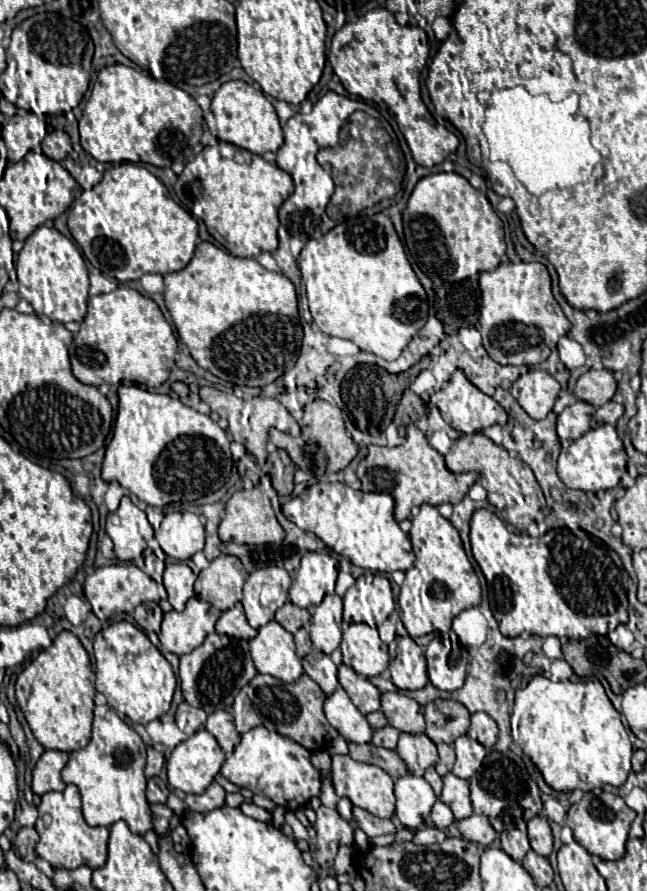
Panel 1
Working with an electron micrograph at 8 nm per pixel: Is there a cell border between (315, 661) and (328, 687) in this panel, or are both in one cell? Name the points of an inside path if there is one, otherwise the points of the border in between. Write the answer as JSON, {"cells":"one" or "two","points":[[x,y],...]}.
{"cells":"one","points":[[329,668],[329,682]]}

